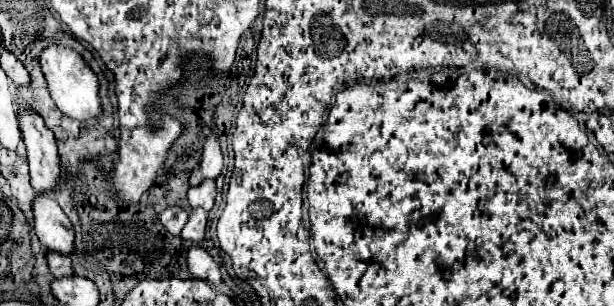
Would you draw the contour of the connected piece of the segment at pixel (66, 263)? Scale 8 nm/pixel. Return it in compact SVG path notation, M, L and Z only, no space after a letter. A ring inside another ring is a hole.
M50 251L48 253L48 267L50 267L50 273L56 277L56 279L62 279L62 277L74 277L74 269L72 269L72 259L66 257L66 255L60 255L56 251Z

